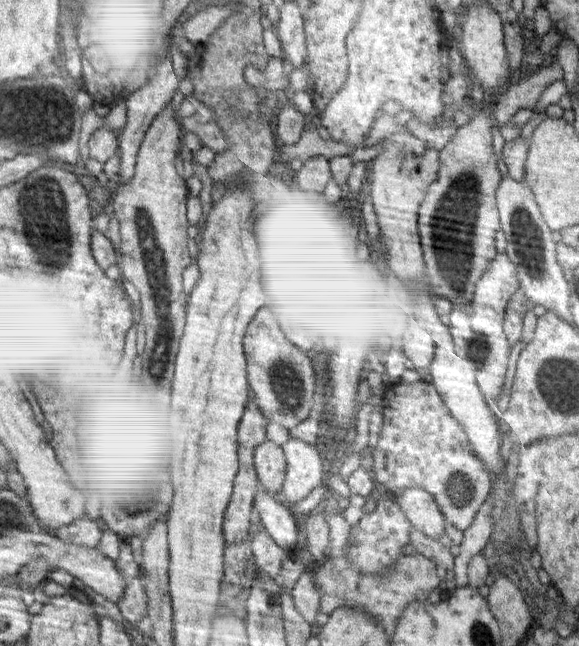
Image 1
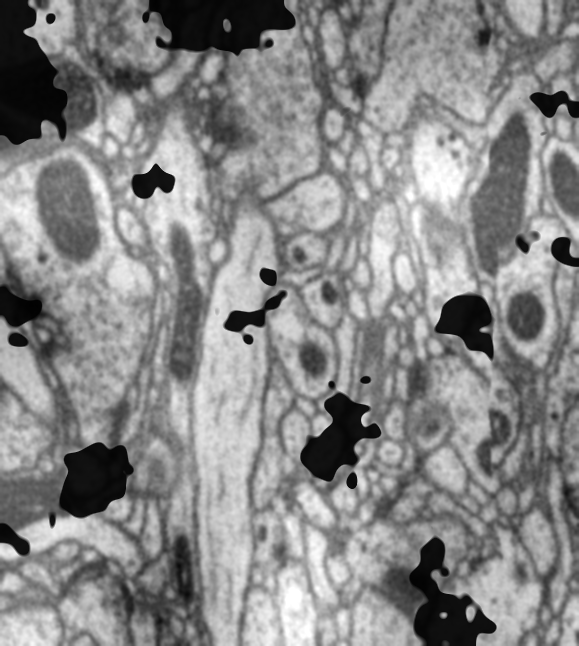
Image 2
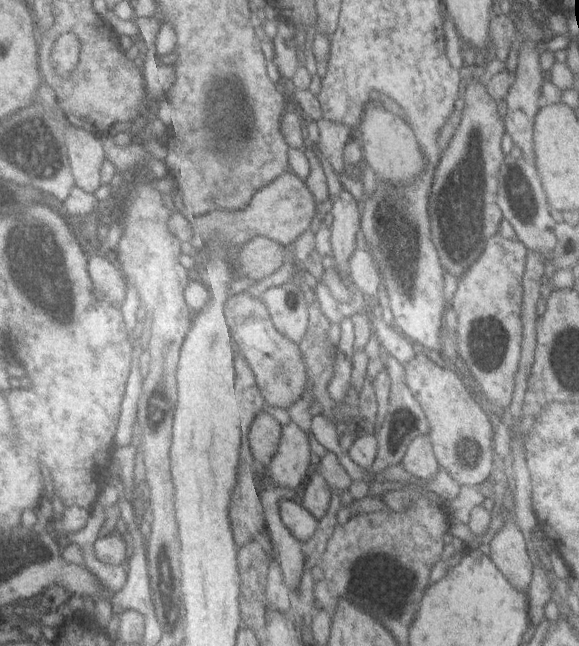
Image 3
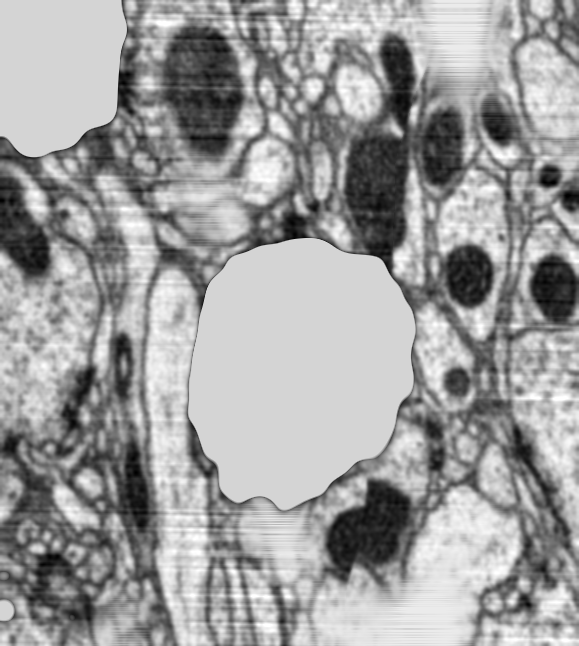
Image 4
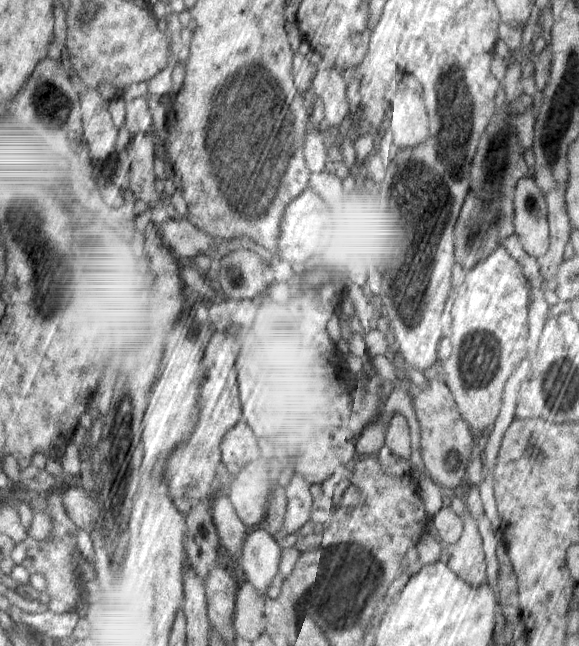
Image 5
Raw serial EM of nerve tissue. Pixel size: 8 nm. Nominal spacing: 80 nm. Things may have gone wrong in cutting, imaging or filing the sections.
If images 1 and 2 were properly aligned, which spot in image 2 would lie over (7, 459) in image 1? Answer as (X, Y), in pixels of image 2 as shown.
(32, 437)

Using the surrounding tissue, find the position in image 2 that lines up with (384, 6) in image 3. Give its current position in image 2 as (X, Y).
(434, 5)

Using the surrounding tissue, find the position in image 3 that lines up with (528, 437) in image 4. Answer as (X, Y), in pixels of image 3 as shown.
(543, 504)

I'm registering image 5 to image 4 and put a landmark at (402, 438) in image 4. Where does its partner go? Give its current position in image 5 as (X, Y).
(384, 508)

